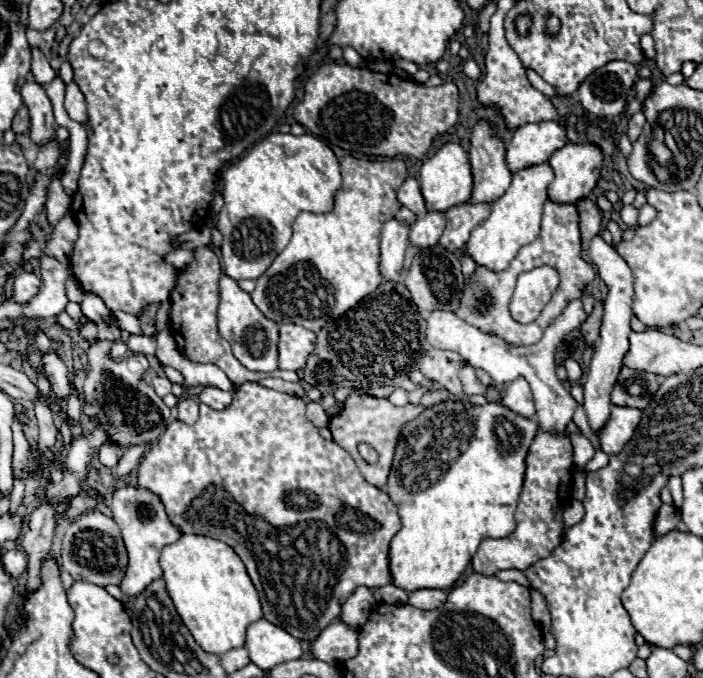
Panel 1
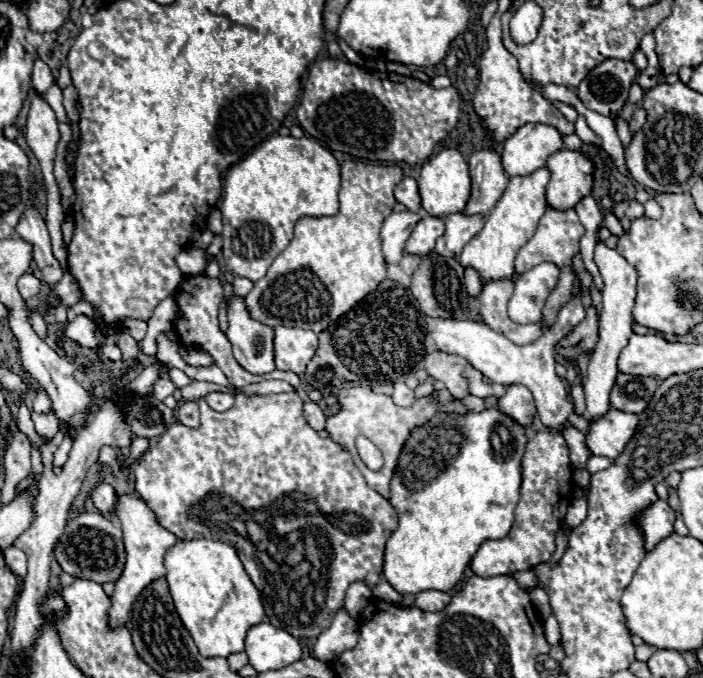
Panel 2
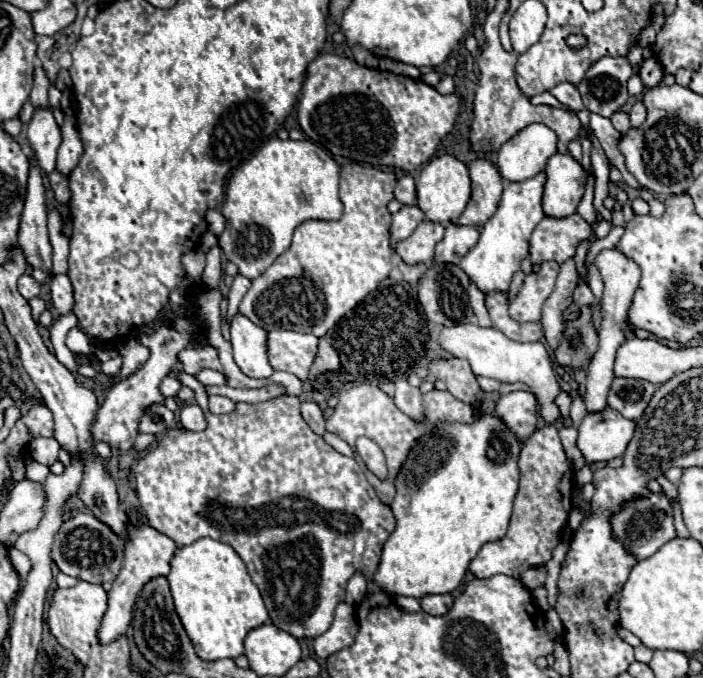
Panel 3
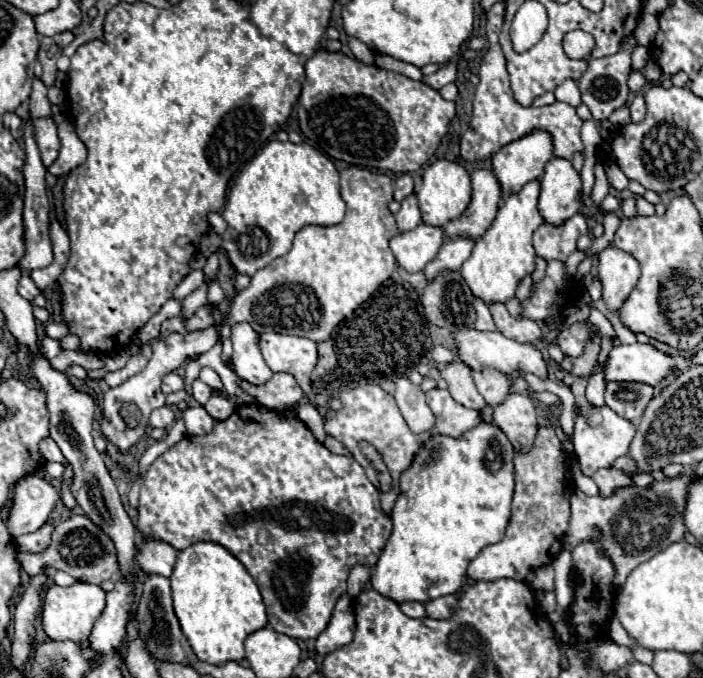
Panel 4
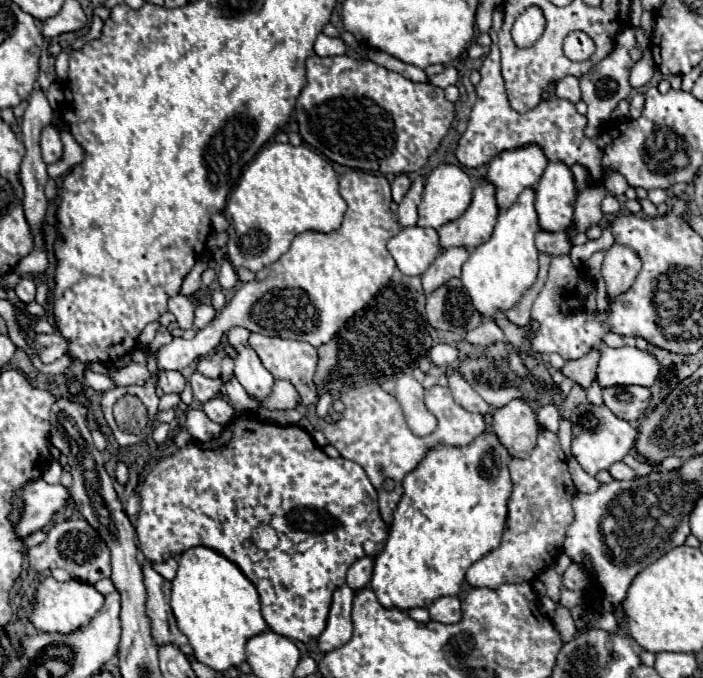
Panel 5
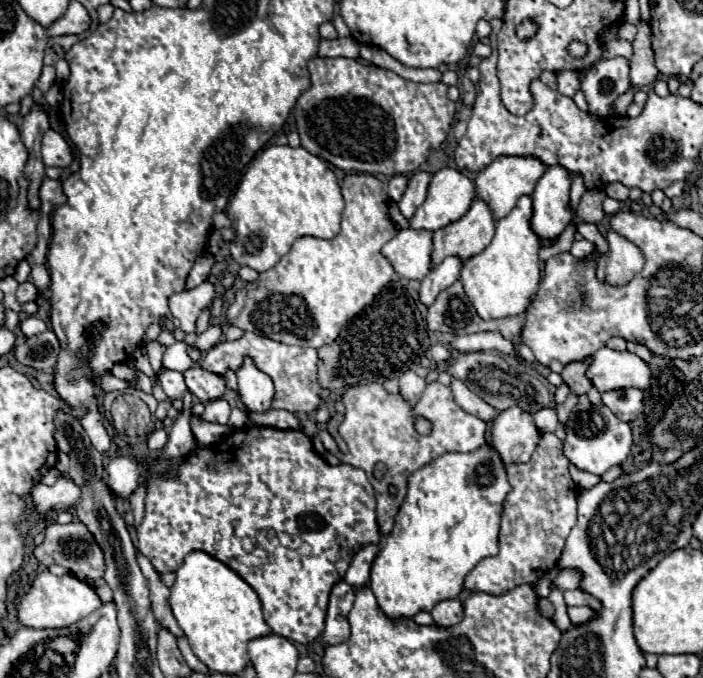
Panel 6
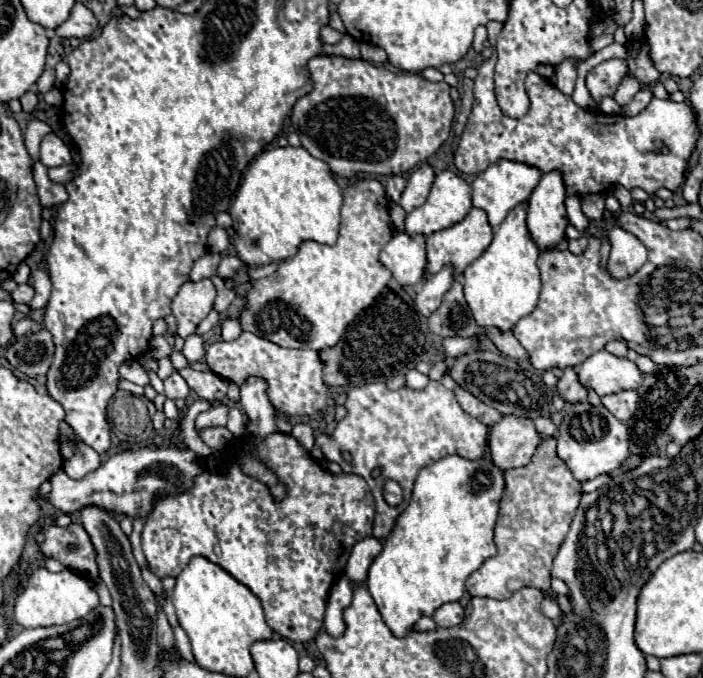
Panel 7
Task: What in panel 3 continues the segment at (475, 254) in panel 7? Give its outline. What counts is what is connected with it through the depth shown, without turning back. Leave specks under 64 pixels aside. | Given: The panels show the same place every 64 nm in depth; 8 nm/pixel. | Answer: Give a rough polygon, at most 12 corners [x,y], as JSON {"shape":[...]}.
{"shape":[[488,160],[470,164],[472,198],[456,220],[482,228],[500,202],[502,176]]}

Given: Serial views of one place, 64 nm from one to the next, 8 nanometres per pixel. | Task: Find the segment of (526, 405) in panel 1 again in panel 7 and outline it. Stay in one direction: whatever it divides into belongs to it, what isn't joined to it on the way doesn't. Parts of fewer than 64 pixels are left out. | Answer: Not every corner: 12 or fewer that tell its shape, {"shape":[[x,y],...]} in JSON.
{"shape":[[504,416],[488,438],[502,472],[522,468],[540,444],[532,420]]}

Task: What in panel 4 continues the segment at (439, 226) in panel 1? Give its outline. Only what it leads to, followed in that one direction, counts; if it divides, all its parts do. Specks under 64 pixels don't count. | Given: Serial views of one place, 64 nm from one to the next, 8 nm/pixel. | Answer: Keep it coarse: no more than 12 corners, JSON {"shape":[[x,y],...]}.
{"shape":[[420,224],[394,236],[406,272],[422,272],[444,244],[442,228]]}

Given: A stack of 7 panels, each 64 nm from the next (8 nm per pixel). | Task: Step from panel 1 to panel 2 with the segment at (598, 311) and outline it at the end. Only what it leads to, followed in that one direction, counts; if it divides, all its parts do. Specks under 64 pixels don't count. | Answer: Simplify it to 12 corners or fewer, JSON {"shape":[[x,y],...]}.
{"shape":[[594,306],[586,318],[556,344],[556,354],[576,362],[598,342]]}

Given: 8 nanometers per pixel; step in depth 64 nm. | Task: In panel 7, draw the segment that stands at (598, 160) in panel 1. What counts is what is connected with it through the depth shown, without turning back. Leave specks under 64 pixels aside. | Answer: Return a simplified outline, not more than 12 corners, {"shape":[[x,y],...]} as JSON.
{"shape":[[560,172],[542,174],[526,202],[528,232],[540,250],[568,226]]}

